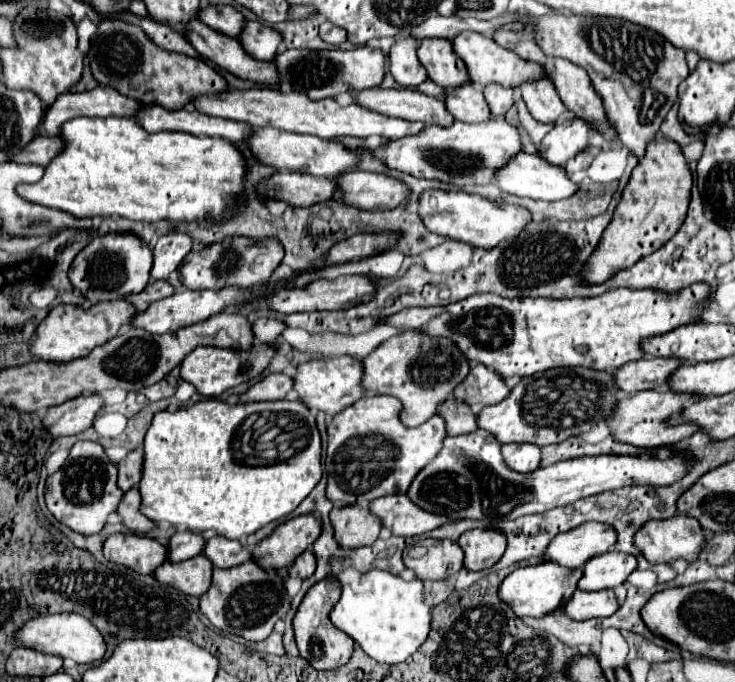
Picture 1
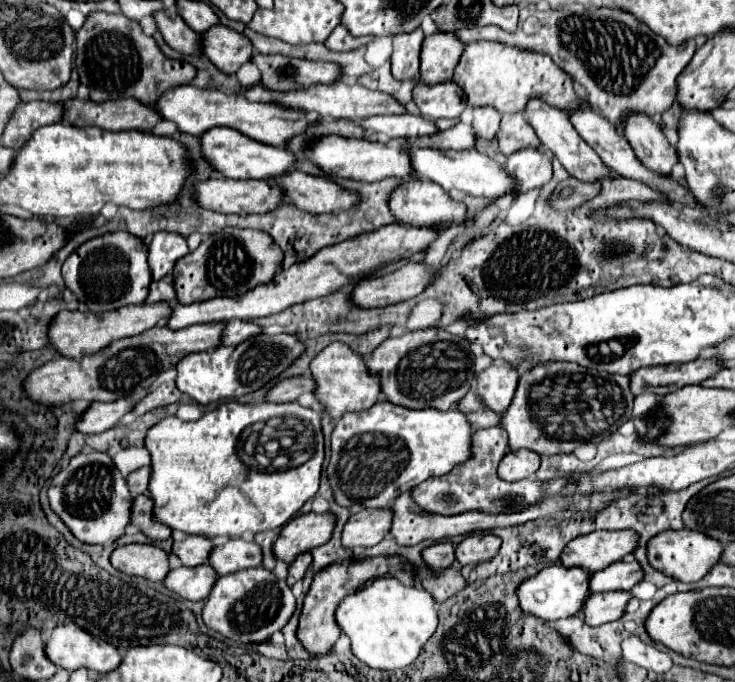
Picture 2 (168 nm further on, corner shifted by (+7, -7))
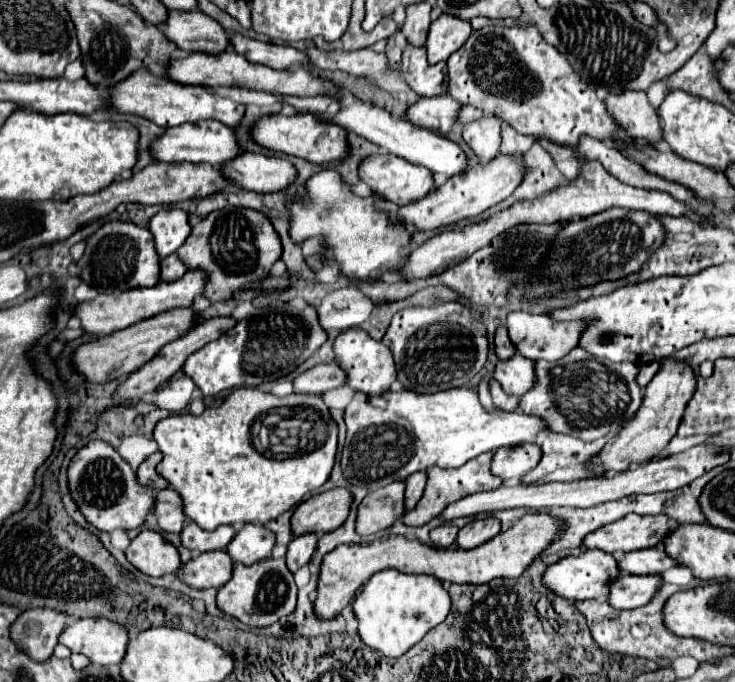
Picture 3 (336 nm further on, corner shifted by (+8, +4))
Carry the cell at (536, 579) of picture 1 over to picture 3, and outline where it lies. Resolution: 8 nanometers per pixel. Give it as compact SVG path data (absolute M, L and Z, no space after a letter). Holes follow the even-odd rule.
M591 549L583 551L573 557L563 557L557 563L551 563L543 573L543 587L551 589L551 593L569 599L569 601L583 601L583 599L605 599L609 593L609 583L619 575L617 561L611 553Z

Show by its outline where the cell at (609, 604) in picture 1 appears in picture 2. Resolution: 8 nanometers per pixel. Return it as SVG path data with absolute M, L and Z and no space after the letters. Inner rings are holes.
M620 590L618 592L592 594L586 600L580 616L590 626L600 626L600 624L606 624L606 622L614 622L624 614L624 608L630 602L630 598L632 598L630 592L620 592Z

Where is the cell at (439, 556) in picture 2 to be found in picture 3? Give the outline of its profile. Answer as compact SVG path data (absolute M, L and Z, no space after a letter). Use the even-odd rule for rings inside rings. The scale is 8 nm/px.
M441 525L441 527L437 527L437 529L431 531L431 541L433 541L435 547L447 549L447 547L451 547L451 545L455 543L457 531L459 531L459 529L453 527L453 525Z

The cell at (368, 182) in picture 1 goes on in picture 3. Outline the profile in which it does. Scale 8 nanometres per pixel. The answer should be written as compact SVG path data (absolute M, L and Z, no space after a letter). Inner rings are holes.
M241 153L241 157L223 165L223 173L237 187L257 193L279 193L289 189L297 179L297 169L279 157Z

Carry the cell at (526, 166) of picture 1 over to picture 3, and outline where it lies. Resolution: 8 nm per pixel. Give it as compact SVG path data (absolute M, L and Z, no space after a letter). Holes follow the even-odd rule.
M281 97L285 101L285 105L293 107L297 113L315 113L317 117L325 119L325 121L333 121L337 125L341 125L343 129L347 131L353 131L365 139L369 139L371 143L387 149L389 153L397 155L397 157L403 157L405 161L409 163L415 163L415 165L423 165L427 169L431 169L433 173L439 173L443 177L455 177L463 171L467 171L469 167L469 159L465 155L465 151L451 139L435 133L435 131L429 131L429 129L423 129L423 127L415 127L399 117L393 117L391 113L379 109L379 107L371 107L369 103L363 103L359 99L351 101L349 105L345 105L345 101L341 99L339 105L339 113L337 115L329 115L327 113L327 107L333 103L333 99L329 97L305 97L305 99L299 99L299 97Z

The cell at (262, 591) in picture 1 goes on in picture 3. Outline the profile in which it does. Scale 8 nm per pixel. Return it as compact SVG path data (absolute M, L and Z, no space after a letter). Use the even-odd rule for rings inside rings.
M263 559L255 565L233 565L233 577L217 591L217 607L249 627L269 627L291 615L297 603L297 585L285 559Z

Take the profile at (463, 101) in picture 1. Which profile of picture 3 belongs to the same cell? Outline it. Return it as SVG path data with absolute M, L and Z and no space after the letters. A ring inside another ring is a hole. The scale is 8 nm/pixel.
M407 45L403 51L403 67L401 75L407 85L419 97L437 97L445 91L445 69L447 65L441 61L437 65L429 65L425 59L425 49L417 49Z

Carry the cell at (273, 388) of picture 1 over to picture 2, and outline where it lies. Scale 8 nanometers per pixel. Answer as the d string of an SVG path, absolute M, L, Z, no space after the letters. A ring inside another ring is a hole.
M294 376L288 380L282 380L268 392L270 402L294 402L300 394L304 392L314 392L316 382L314 378L304 378L304 376Z

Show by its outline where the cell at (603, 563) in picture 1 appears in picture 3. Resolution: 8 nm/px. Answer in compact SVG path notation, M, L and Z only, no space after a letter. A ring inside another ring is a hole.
M659 547L651 549L639 549L639 551L629 551L617 561L621 573L631 573L631 575L655 575L663 573L669 567L675 567L677 561L667 557L667 553Z

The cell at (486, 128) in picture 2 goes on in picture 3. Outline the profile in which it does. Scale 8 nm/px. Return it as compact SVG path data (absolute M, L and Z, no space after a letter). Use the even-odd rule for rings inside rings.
M485 115L481 119L467 123L463 127L463 139L479 155L481 163L491 161L499 153L501 145L499 119L495 115Z

